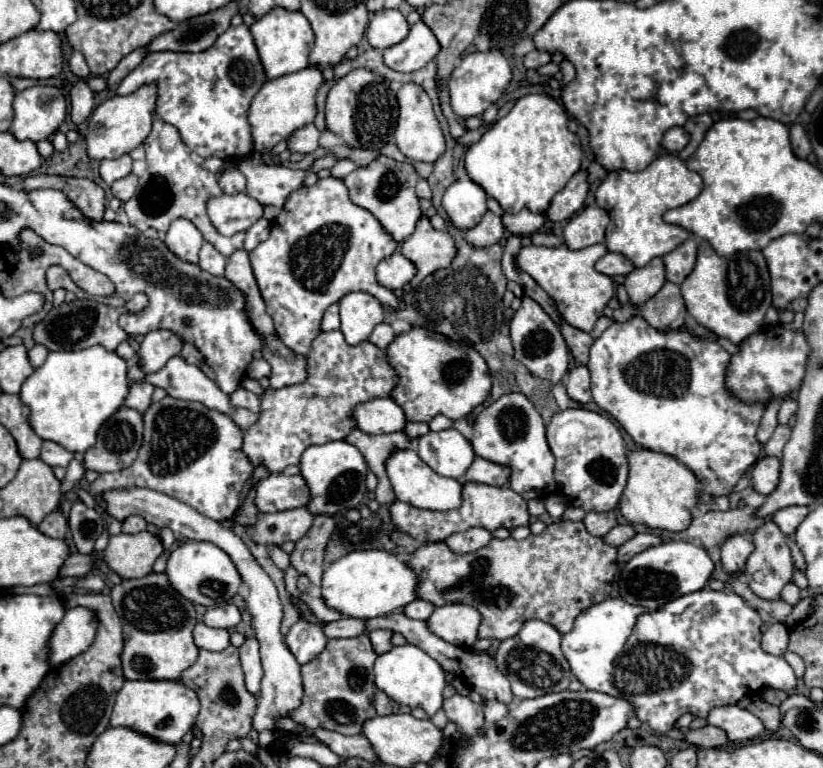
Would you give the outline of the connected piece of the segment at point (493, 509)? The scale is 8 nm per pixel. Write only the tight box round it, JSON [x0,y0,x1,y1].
[389,483,529,543]

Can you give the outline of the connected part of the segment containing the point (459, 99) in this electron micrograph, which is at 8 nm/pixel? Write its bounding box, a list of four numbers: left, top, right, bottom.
[449,49,511,119]

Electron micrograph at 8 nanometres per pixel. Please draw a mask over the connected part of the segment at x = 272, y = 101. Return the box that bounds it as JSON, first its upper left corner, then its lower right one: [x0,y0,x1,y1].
[249,67,323,151]

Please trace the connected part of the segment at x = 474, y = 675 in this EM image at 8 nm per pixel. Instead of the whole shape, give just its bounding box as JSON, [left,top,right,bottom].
[367,611,513,703]

